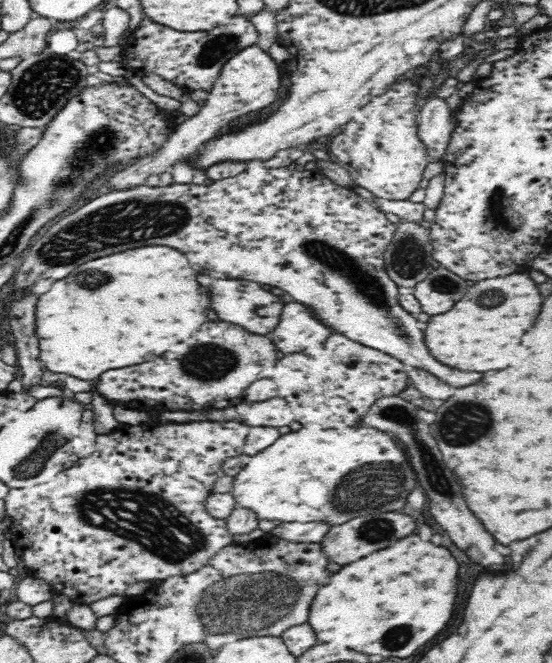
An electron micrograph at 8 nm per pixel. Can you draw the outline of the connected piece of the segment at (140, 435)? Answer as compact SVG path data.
M149 420L141 425L123 425L110 431L108 434L99 434L96 438L98 448L89 456L74 460L71 468L61 470L54 478L54 482L46 482L28 488L10 489L4 503L7 516L10 517L10 541L14 543L16 554L21 557L26 568L32 572L32 577L46 581L55 593L60 593L74 604L90 605L109 596L126 596L126 590L135 582L155 582L166 580L170 576L186 576L196 572L225 546L232 545L235 541L226 527L225 519L212 517L206 511L206 500L211 496L213 486L218 478L225 473L222 462L228 456L240 456L244 452L244 442L248 436L250 426L238 421L200 421L187 423L160 423Z

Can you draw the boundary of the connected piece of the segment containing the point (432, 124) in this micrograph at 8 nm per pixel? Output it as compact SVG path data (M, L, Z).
M426 97L416 116L418 137L426 146L428 155L440 159L448 148L453 132L452 114L442 97Z

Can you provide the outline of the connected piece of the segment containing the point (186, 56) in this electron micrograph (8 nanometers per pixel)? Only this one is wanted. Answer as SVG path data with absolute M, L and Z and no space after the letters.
M234 16L228 20L228 24L222 24L206 32L179 32L154 24L145 17L123 44L121 63L127 72L132 72L136 76L142 77L152 72L170 80L187 92L199 88L209 92L224 64L240 50L257 42L258 32L254 24L244 16Z

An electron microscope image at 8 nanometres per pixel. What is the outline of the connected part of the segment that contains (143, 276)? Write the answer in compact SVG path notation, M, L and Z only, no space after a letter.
M146 246L80 264L68 278L58 280L36 304L36 336L40 338L40 360L50 372L64 372L92 382L106 370L148 362L172 344L182 342L204 324L210 308L208 288L200 286L186 256L168 246Z

